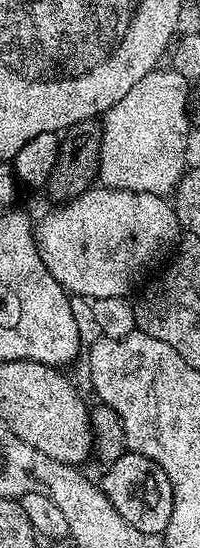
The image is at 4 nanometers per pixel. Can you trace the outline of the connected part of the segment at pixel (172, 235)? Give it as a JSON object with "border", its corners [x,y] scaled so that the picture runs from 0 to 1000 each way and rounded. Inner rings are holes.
{"border":[[[460,343],[255,381],[275,383],[245,385],[185,405],[185,418],[170,422],[175,443],[265,511],[285,511],[285,518],[305,518],[355,540],[395,538],[450,547],[525,540],[635,544],[635,529],[680,527],[675,513],[715,493],[745,491],[770,482],[775,469],[810,456],[845,454],[905,432],[870,374],[805,354]]]}

